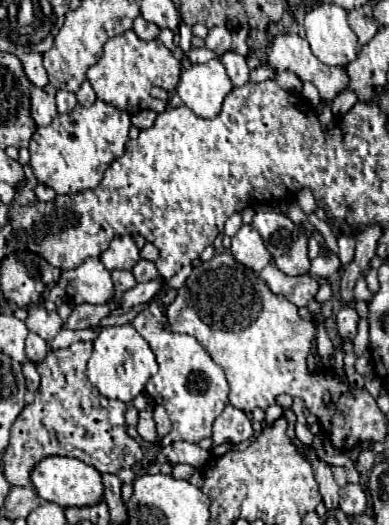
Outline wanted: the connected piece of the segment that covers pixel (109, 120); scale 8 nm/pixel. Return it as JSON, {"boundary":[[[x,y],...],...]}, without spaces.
{"boundary":[[[95,100],[89,108],[77,104],[69,114],[57,114],[49,126],[39,126],[31,138],[31,166],[35,178],[53,188],[57,194],[77,194],[87,188],[97,188],[109,164],[125,152],[131,120],[127,112]]]}

